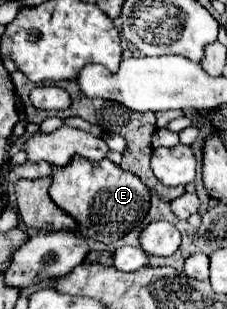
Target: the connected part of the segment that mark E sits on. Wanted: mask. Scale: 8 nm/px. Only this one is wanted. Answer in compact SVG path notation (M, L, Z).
M73 157L65 167L53 167L53 183L49 195L65 213L75 217L77 231L83 239L93 239L101 243L115 243L137 227L147 211L151 191L143 185L139 177L123 171L109 159L87 161L83 157Z

